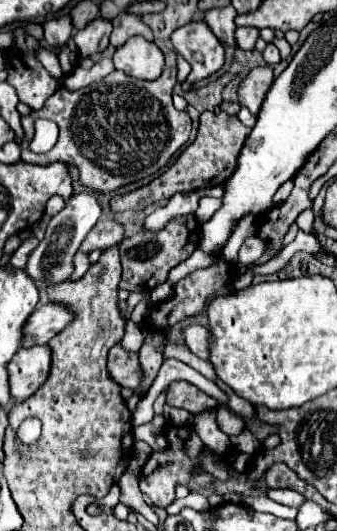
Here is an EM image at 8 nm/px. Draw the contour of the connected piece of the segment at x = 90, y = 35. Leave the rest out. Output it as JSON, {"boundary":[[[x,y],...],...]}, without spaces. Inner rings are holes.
{"boundary":[[[97,17],[85,29],[77,31],[73,41],[75,41],[81,57],[89,57],[97,51],[103,51],[109,45],[109,33],[111,33],[111,21]]]}

